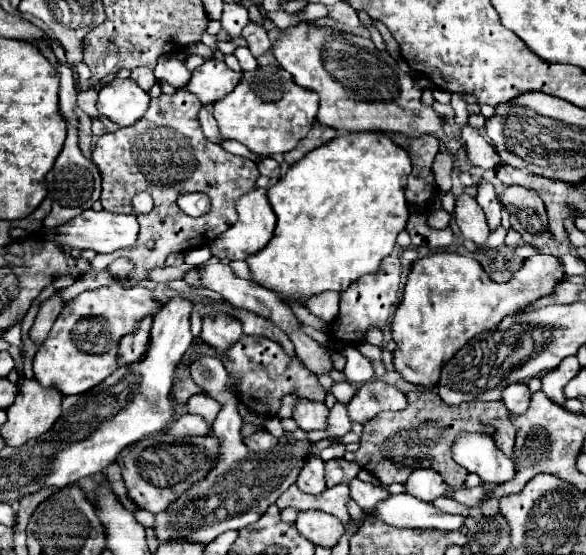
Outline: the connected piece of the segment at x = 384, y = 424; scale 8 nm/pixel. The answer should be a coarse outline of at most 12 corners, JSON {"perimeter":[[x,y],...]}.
{"perimeter":[[431,390],[365,424],[345,460],[383,486],[415,468],[463,486],[453,436],[489,434],[509,454],[515,430],[499,402],[449,406]]}

